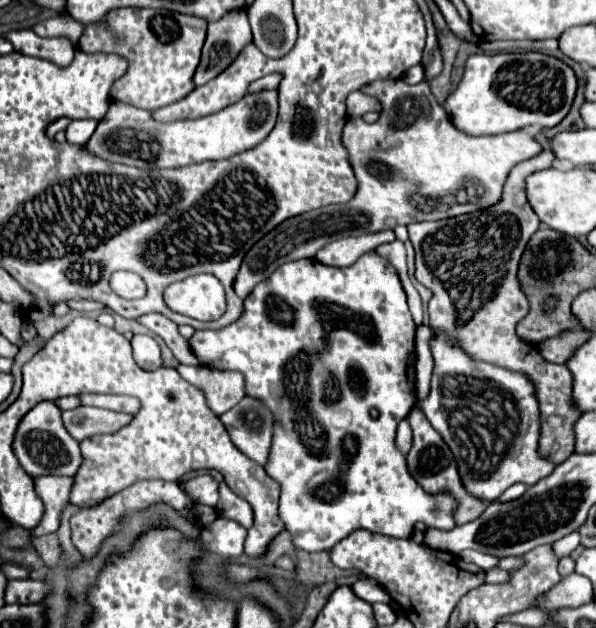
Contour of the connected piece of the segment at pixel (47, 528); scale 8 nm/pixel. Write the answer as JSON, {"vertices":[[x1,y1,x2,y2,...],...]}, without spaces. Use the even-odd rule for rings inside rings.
{"vertices":[[40,476,40,478,34,478,36,494,42,498,46,512,44,512,44,518,42,518,40,526,36,526,36,532,32,532,32,536,44,536,44,534,50,534,50,532,58,530,62,508,70,500,72,482,74,480,68,478,68,476]]}

